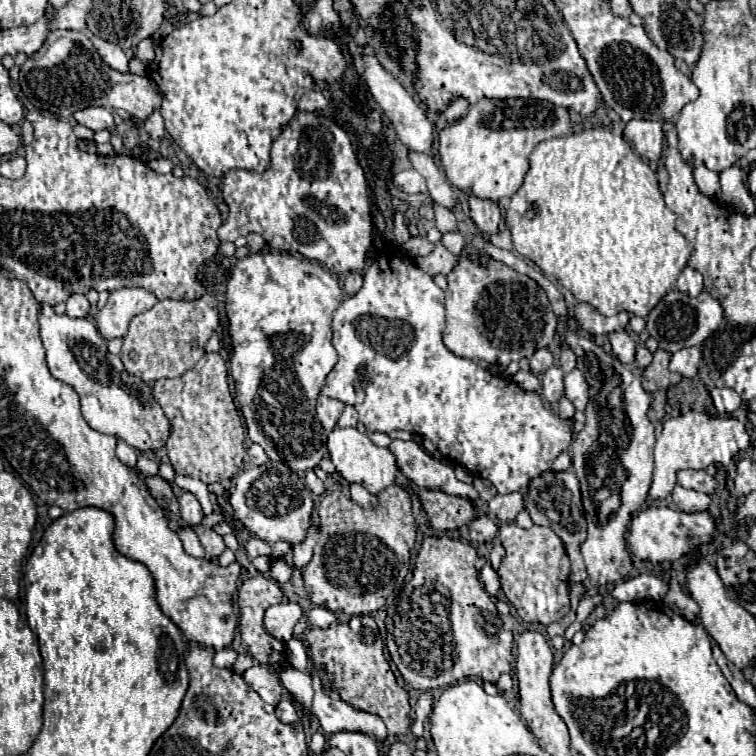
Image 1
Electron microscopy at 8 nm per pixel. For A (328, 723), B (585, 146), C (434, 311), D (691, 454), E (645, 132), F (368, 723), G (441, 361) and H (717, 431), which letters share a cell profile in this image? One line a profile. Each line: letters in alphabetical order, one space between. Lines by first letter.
A F
B
C G
D H
E

